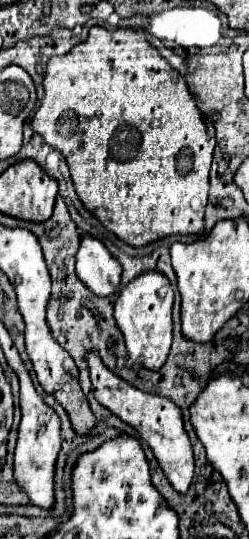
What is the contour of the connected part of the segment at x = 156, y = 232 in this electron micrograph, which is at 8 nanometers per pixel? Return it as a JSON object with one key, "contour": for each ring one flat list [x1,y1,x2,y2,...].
{"contour":[[91,27,89,37,83,43,77,43,69,53,61,57,51,57,45,69,45,79,43,79,43,89,45,97,31,119,31,127,45,137,45,141,59,149,69,165,71,179,75,185,75,191,81,199,81,203,111,231,115,233,121,241,129,243,131,247,143,247,151,241,163,239,167,235,199,235,203,233,203,209,207,205,207,191,209,191,209,169,211,169,211,159,213,159,213,149,215,149,215,127,213,123,199,111,195,105,193,95,187,89,185,79,165,63,163,69,163,57,159,51,145,39,143,29,105,29,105,27]]}

